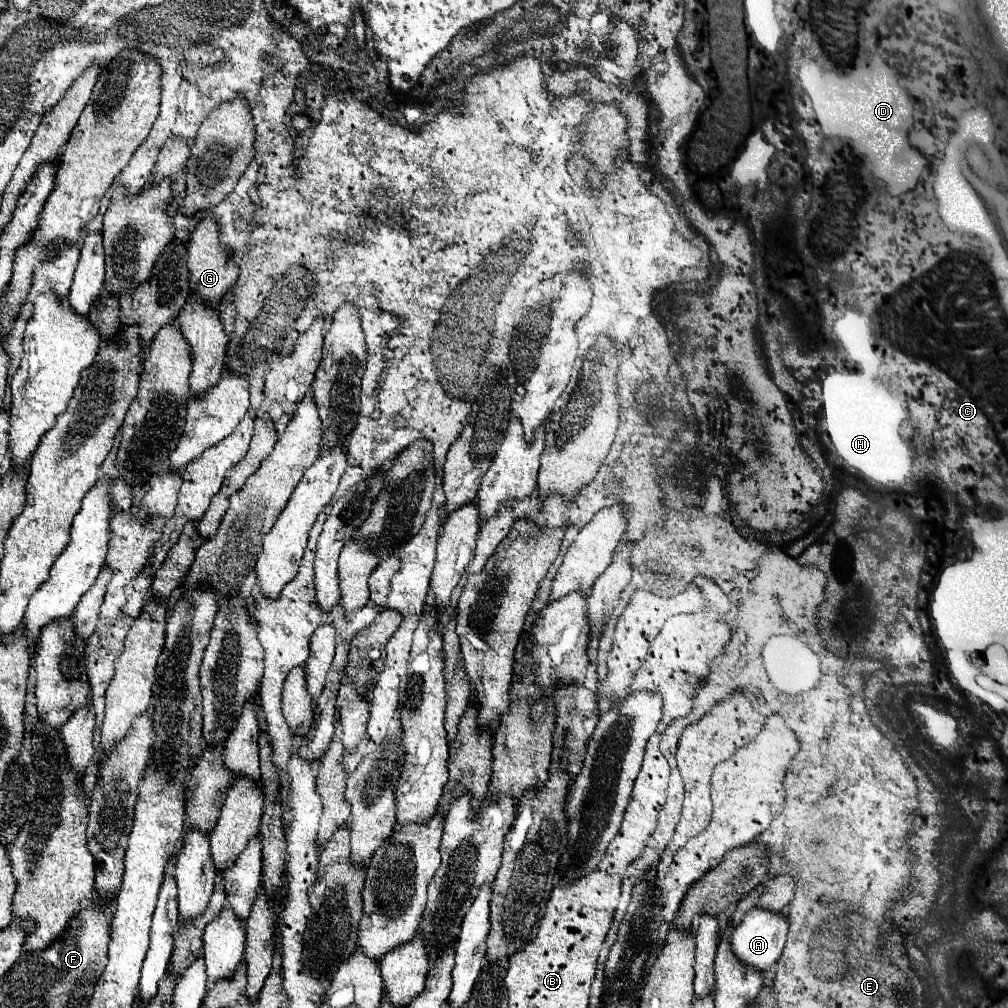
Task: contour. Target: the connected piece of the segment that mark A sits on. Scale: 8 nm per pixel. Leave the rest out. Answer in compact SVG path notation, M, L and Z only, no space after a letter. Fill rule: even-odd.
M753 909L731 933L733 955L741 965L769 971L779 959L787 937L787 919L765 909Z

